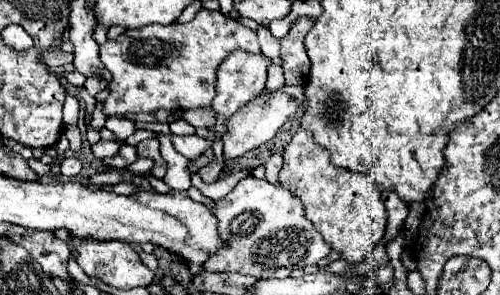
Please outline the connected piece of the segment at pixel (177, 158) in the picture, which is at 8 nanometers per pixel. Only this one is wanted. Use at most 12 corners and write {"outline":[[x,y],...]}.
{"outline":[[160,133],[160,151],[168,163],[164,183],[186,191],[190,183],[188,159],[170,137]]}

